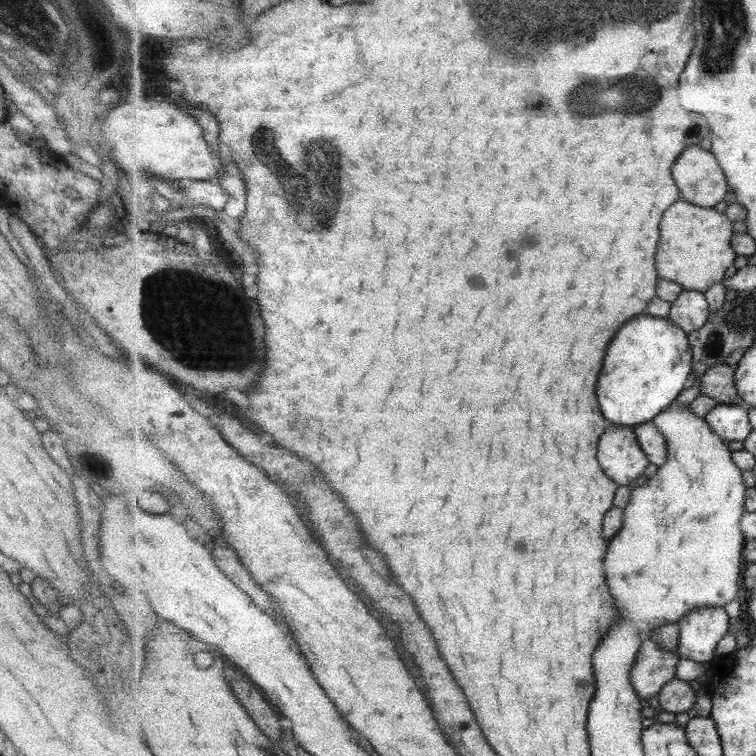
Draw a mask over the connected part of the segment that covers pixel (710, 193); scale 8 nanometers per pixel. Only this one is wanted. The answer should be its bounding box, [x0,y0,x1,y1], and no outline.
[673,146,730,208]

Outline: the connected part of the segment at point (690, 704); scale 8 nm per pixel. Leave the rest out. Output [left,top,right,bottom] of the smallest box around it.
[658,678,697,714]

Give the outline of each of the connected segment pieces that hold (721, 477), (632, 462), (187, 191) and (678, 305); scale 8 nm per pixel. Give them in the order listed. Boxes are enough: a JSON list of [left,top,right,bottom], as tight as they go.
[[606,401,747,639],[599,426,652,486],[180,178,229,213],[671,290,711,334]]

